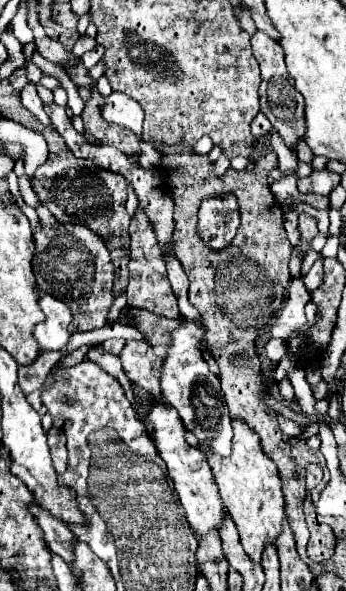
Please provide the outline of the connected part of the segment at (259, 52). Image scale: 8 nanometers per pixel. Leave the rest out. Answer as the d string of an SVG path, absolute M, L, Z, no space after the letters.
M254 31L250 37L252 43L252 53L260 65L262 71L262 83L260 83L260 109L262 113L270 119L270 123L278 129L280 137L284 139L284 143L288 147L294 147L306 131L304 119L302 119L302 109L304 109L304 99L302 95L296 91L294 87L294 79L290 79L284 59L282 59L282 47L276 39L272 39L268 33L264 31Z

